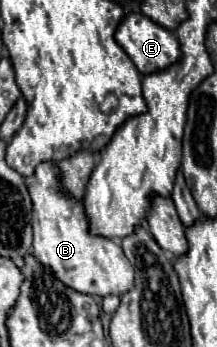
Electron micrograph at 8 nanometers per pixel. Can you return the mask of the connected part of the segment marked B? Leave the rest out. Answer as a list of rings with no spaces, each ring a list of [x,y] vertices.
[[[42,163],[36,173],[26,179],[28,191],[34,203],[34,259],[48,267],[52,275],[66,287],[84,295],[124,295],[134,289],[134,267],[126,259],[120,243],[112,239],[94,237],[88,233],[82,203],[72,201],[68,195],[58,193],[58,167],[54,163]]]

